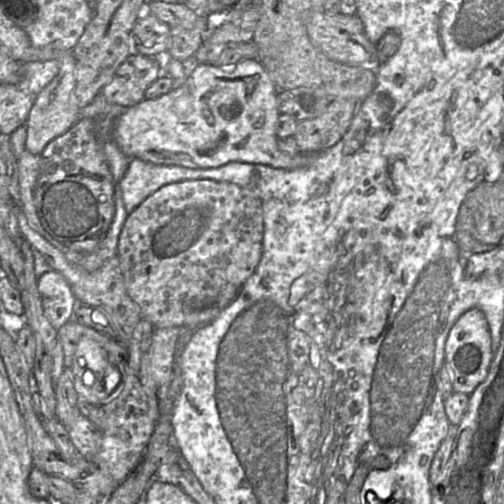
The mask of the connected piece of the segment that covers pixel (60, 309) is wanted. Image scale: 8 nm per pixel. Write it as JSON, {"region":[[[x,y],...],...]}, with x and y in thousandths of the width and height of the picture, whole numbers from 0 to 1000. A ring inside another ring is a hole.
{"region":[[[101,536],[75,550],[73,575],[81,587],[85,619],[109,653],[141,637],[151,593],[119,542]]]}

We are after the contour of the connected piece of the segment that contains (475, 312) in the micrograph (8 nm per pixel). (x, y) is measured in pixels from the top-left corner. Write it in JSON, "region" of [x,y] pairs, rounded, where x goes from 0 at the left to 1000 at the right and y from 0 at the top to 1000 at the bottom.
{"region":[[[948,611],[921,619],[901,641],[883,681],[883,720],[889,724],[903,778],[935,784],[966,748],[980,698],[962,625]]]}

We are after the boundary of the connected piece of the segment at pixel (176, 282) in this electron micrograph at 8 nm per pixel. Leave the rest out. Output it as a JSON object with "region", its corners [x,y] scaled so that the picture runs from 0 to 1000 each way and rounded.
{"region":[[[413,355],[369,357],[327,367],[292,391],[254,427],[236,466],[232,508],[252,581],[274,605],[282,629],[300,639],[308,651],[393,653],[401,649],[395,641],[395,619],[411,611],[448,611],[468,591],[486,560],[504,544],[520,510],[522,466],[524,438],[518,399],[490,375],[462,363]]]}

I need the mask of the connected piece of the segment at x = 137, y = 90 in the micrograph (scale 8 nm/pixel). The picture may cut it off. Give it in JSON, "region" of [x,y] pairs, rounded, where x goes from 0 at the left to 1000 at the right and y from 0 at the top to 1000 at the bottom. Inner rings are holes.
{"region":[[[258,107],[224,155],[202,175],[202,190],[222,206],[258,214],[288,194],[290,179],[319,151],[310,115]]]}

